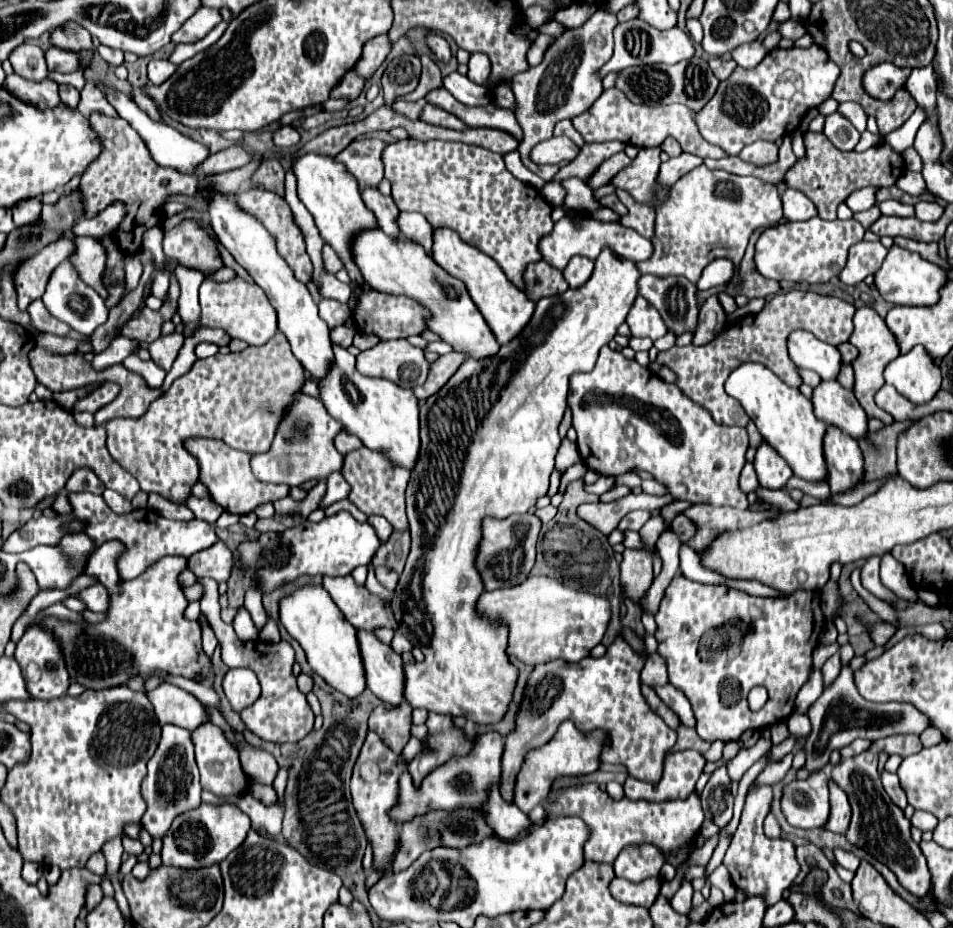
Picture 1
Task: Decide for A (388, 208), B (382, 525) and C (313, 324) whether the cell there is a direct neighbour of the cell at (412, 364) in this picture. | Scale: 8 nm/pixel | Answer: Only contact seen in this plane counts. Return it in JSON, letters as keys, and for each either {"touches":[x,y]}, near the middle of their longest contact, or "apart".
{"A":"apart","B":"apart","C":"apart"}

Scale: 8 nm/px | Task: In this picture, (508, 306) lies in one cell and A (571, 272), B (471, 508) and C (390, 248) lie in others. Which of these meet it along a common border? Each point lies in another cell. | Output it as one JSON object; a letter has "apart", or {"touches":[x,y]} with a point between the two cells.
{"A":"apart","B":{"touches":[522,328]},"C":{"touches":[469,296]}}

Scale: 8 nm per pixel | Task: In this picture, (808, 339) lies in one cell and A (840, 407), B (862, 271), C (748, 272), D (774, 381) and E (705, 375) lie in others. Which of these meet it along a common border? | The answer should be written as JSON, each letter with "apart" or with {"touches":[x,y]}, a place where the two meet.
{"A":{"touches":[828,379]},"B":"apart","C":"apart","D":"apart","E":{"touches":[809,332]}}

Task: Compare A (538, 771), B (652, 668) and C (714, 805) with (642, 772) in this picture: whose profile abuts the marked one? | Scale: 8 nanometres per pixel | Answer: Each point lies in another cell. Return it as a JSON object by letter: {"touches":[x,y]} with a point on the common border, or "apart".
{"A":{"touches":[579,730]},"B":{"touches":[641,669]},"C":"apart"}

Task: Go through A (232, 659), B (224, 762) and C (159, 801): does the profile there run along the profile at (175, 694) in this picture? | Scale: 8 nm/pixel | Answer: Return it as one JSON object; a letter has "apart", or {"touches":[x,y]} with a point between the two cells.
{"A":"apart","B":{"touches":[200,724]},"C":{"touches":[177,726]}}

